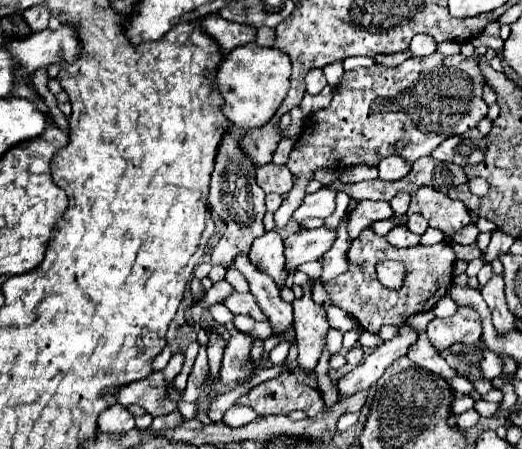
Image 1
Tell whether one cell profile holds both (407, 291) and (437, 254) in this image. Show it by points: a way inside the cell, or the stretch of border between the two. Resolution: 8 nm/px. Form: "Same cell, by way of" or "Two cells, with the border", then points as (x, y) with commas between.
Same cell, by way of (423, 273)

